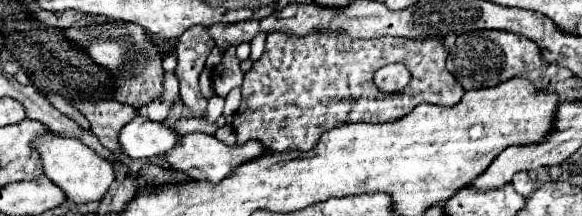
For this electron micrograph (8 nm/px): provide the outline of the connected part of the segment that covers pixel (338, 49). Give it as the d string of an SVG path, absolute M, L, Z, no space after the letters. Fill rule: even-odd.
M269 32L259 60L245 72L241 86L241 108L233 116L237 144L259 140L267 150L311 150L325 130L349 122L389 122L407 116L417 104L453 106L461 102L465 90L445 68L447 48L441 38L405 40L381 36L373 40L353 40L337 32L311 32L309 36L289 36ZM391 62L403 62L411 72L411 82L401 90L381 96L373 74Z

